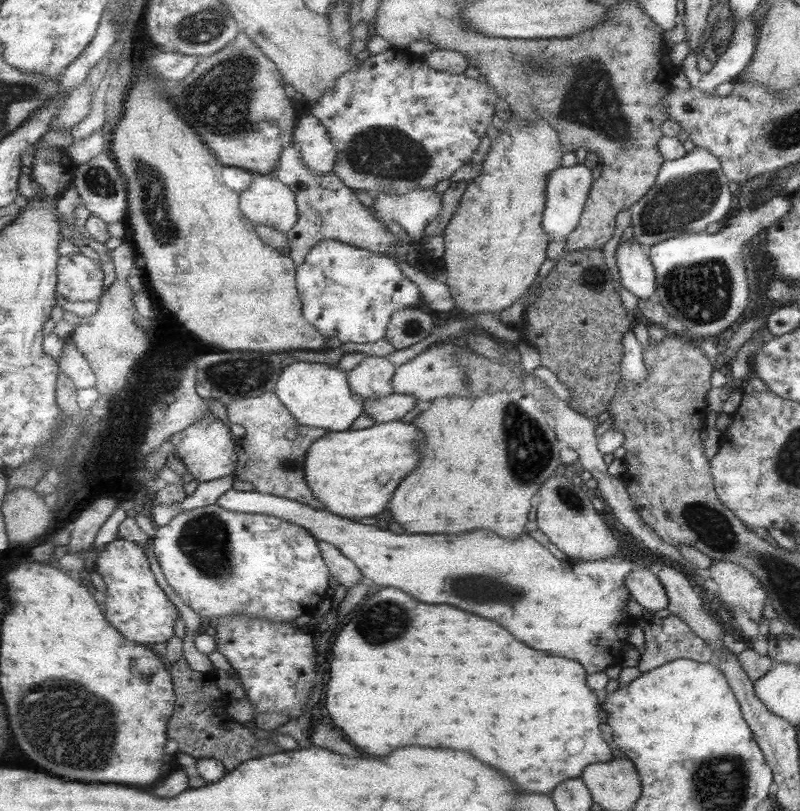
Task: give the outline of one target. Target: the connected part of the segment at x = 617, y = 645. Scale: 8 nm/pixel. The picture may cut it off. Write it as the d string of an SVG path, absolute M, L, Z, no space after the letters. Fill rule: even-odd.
M231 489L216 502L221 508L231 512L263 514L281 517L293 524L310 529L317 538L334 544L347 557L356 562L369 582L381 586L401 588L407 594L423 600L427 604L451 604L465 612L475 612L477 616L487 616L503 624L507 632L515 632L515 638L523 644L531 644L535 650L551 652L551 656L567 656L577 660L587 673L598 673L607 666L619 664L621 650L627 641L629 626L643 626L645 617L633 619L624 612L630 593L625 587L625 576L631 570L631 563L625 558L609 557L596 561L558 560L541 544L522 533L515 540L503 540L491 530L467 532L459 536L451 534L395 534L387 528L367 526L354 519L331 514L326 509L316 509L311 505L289 500L281 496L254 491Z

